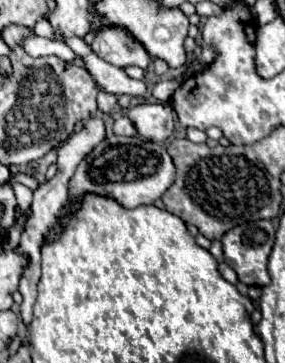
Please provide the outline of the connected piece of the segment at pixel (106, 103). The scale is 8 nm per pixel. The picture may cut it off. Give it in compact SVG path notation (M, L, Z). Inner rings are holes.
M99 91L97 95L97 105L98 108L104 112L109 113L110 110L117 105L118 99L117 96L111 95L109 93L106 93L104 91Z

